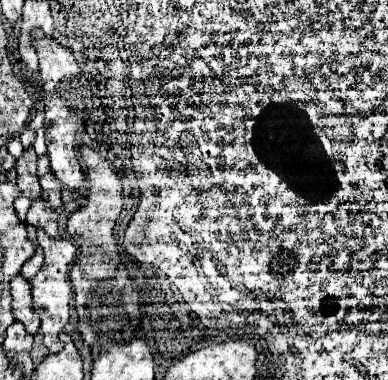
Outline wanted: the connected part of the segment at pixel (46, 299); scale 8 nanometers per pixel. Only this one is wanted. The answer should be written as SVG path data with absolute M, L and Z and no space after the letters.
M37 230L37 242L45 252L45 262L39 270L39 274L31 280L31 294L33 294L33 308L41 318L41 332L43 332L43 344L49 352L61 352L63 344L59 341L59 332L69 320L69 302L73 298L69 272L75 262L77 248L67 240L51 240L43 230Z

